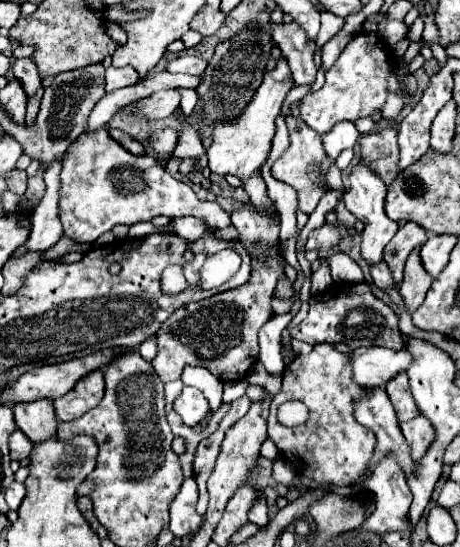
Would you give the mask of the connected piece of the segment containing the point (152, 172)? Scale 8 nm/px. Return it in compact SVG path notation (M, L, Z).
M106 128L84 132L70 144L62 160L60 182L60 222L64 236L74 242L92 244L116 224L132 226L136 222L152 220L154 216L196 216L204 218L210 228L226 228L232 224L230 214L216 202L198 200L192 188L170 176L156 158L130 154Z

